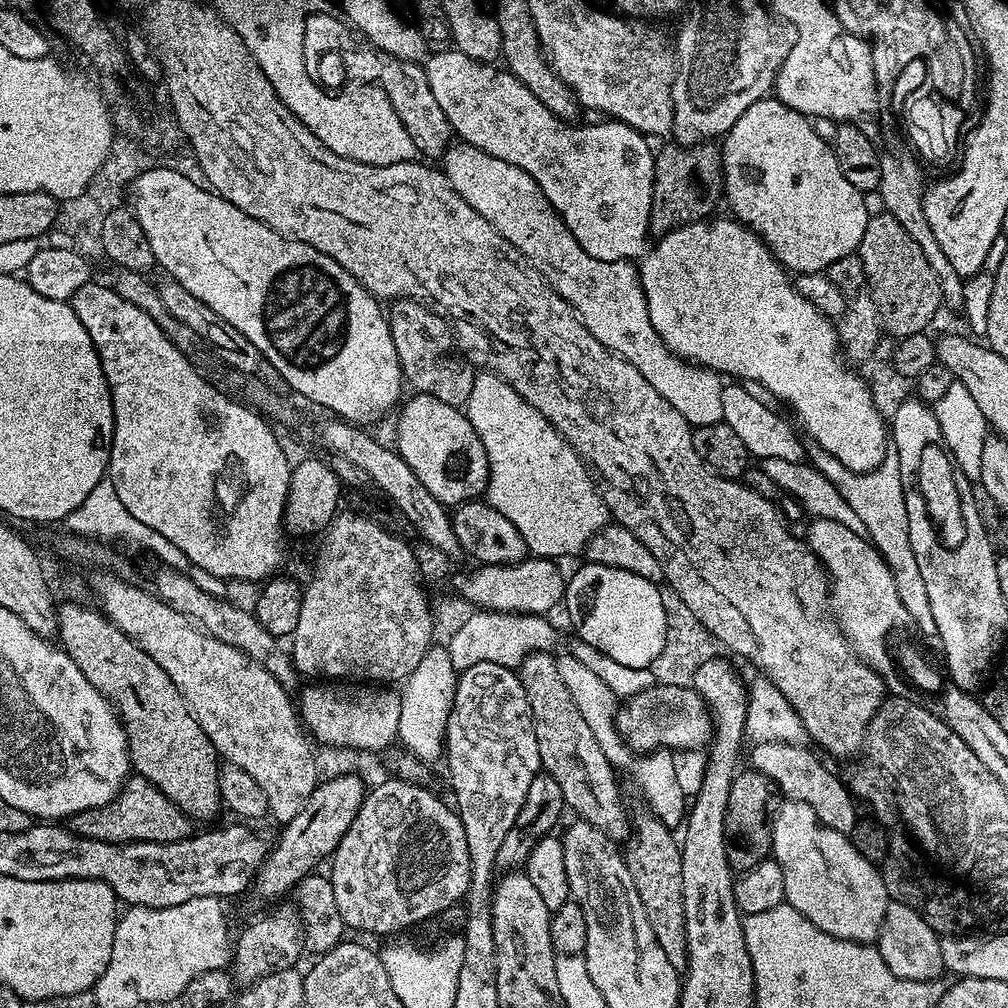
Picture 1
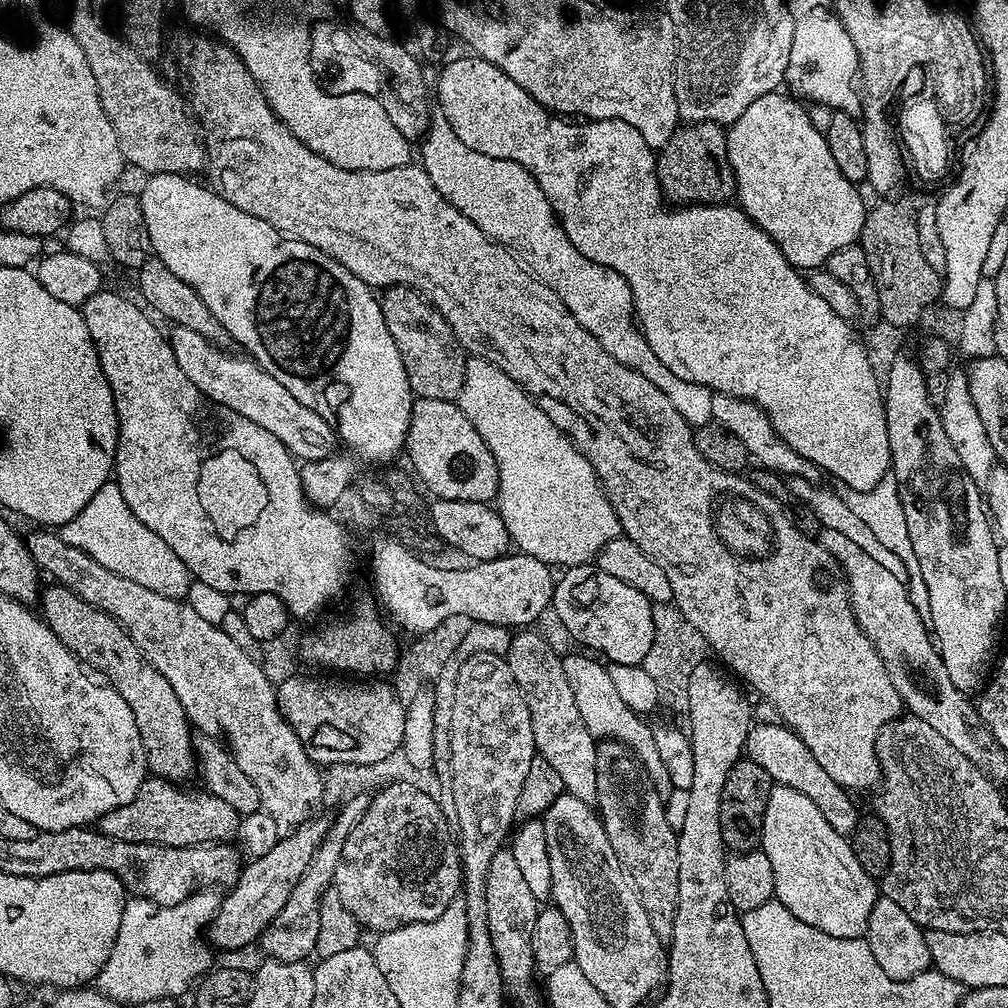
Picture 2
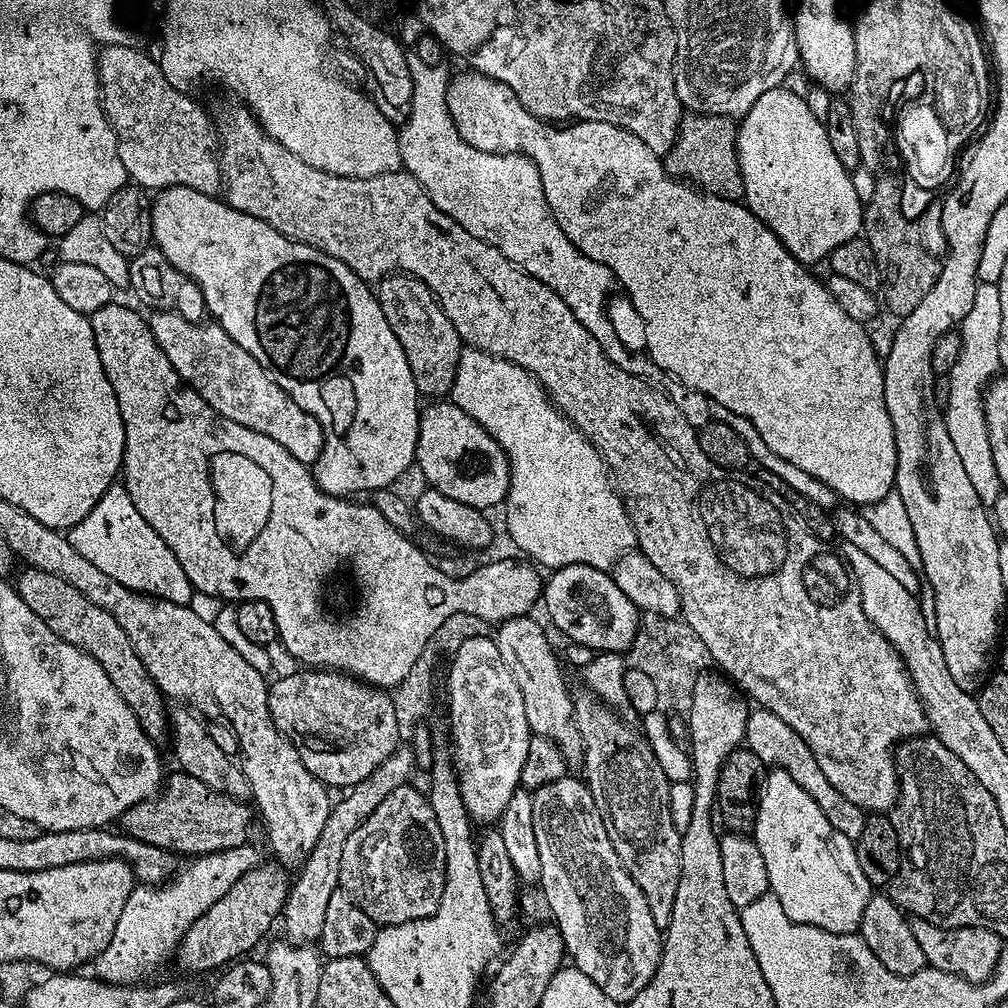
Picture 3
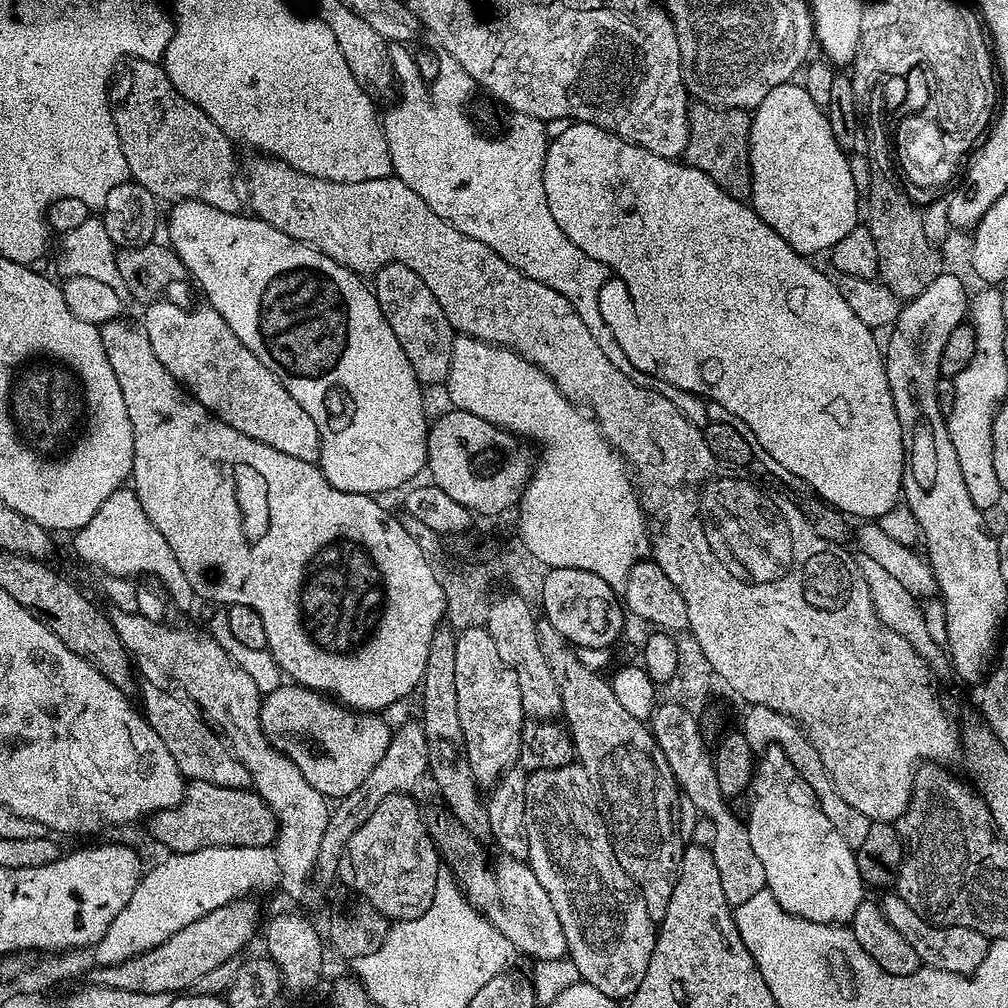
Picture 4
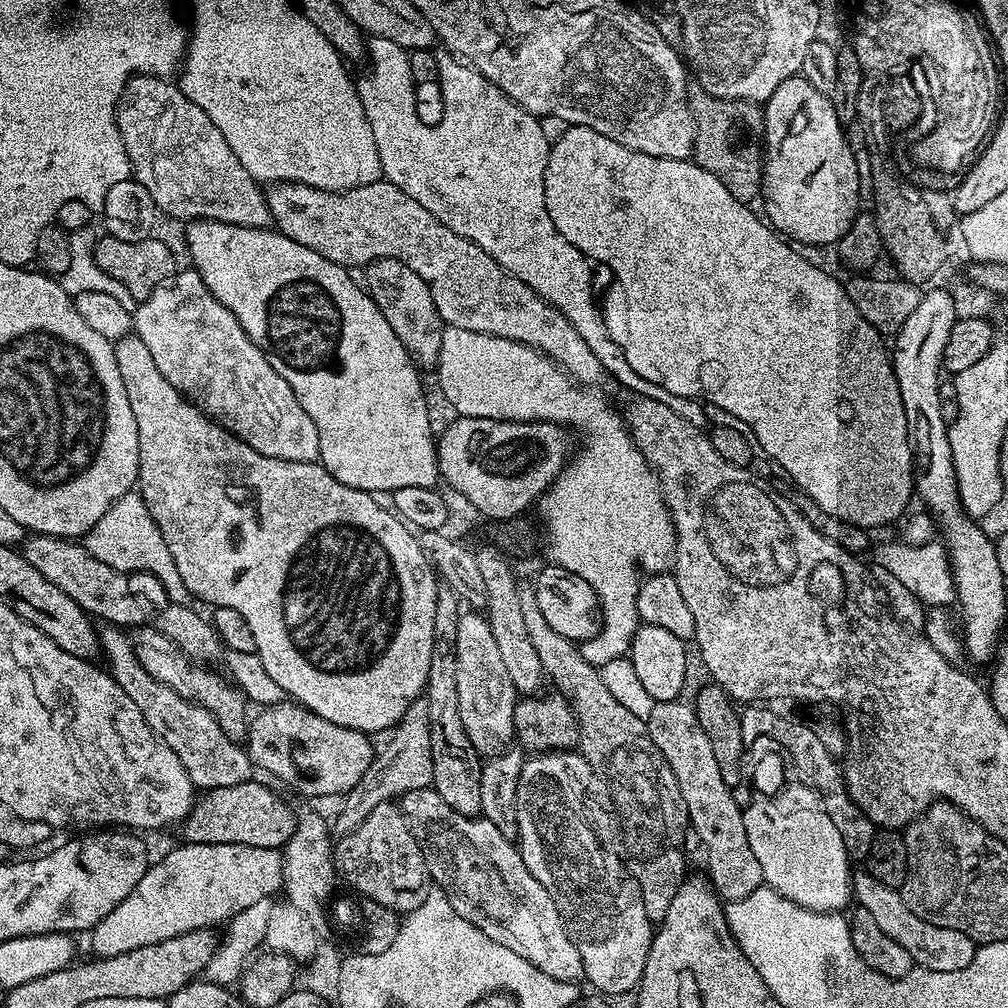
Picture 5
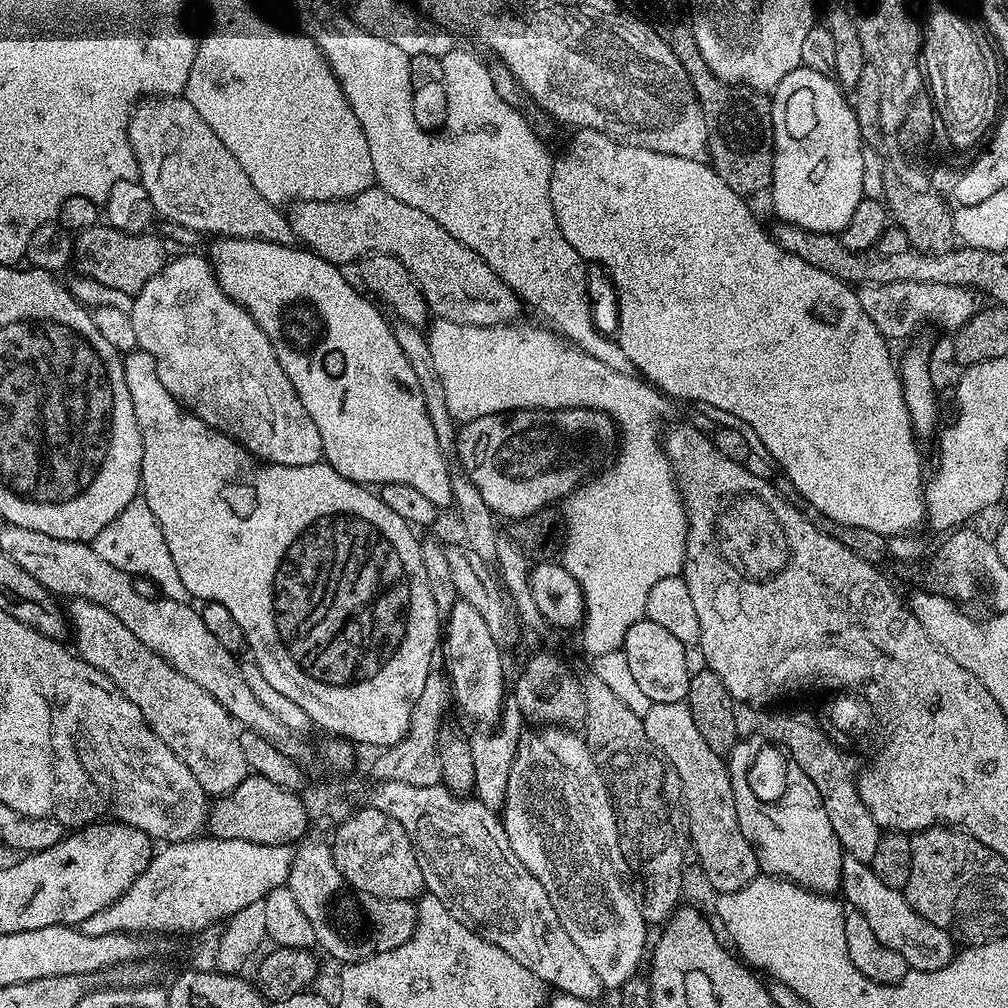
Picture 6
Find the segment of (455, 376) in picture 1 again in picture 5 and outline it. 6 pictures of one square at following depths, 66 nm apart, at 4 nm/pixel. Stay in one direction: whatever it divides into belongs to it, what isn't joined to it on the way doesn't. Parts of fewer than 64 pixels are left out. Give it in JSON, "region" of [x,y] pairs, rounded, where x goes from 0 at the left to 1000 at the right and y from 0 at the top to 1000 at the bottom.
{"region":[[[391,256],[371,258],[360,267],[360,285],[369,294],[369,298],[379,308],[383,319],[387,319],[387,327],[395,331],[399,343],[413,358],[418,366],[432,366],[438,347],[438,331],[442,324],[440,316],[435,312],[435,304],[431,304],[431,296],[427,296],[427,284],[403,264],[403,260]]]}

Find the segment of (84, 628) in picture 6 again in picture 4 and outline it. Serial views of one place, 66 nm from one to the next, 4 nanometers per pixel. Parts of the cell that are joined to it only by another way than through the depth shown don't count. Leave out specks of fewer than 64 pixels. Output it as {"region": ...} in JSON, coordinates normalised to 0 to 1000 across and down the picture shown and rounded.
{"region":[[[144,678],[142,682],[138,694],[142,708],[157,732],[165,736],[165,744],[173,748],[173,756],[177,756],[177,764],[184,775],[199,774],[212,780],[229,782],[245,782],[249,779],[248,764],[240,760],[238,753],[216,729],[215,723],[186,693],[180,692],[174,686],[152,679]]]}

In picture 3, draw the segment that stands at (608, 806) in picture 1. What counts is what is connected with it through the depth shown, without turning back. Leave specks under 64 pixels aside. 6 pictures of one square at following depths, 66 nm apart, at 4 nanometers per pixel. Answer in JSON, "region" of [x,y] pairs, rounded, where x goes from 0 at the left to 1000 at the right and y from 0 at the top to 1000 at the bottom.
{"region":[[[527,610],[506,613],[491,624],[490,634],[494,641],[494,649],[498,649],[498,657],[506,661],[506,669],[510,669],[510,677],[514,677],[514,685],[518,685],[518,696],[522,700],[522,716],[528,729],[548,734],[554,744],[558,744],[558,752],[564,763],[571,764],[579,757],[579,741],[577,728],[571,719],[568,688],[563,688],[563,679],[560,676],[560,667],[552,647],[540,628],[540,623]]]}

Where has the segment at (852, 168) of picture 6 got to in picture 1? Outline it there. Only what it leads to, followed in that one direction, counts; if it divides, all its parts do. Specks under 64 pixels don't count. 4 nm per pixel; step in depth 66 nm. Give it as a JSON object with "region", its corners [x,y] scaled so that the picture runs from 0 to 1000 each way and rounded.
{"region":[[[759,97],[748,101],[748,105],[739,109],[736,117],[732,117],[732,121],[728,121],[728,125],[724,125],[724,129],[718,132],[716,146],[714,147],[714,160],[718,166],[718,194],[720,195],[720,202],[722,198],[723,204],[726,205],[725,213],[735,222],[742,223],[757,238],[758,243],[765,248],[773,262],[778,263],[783,271],[817,270],[827,260],[831,260],[831,256],[839,256],[852,247],[855,232],[859,232],[859,220],[862,215],[856,204],[855,191],[835,175],[831,159],[826,151],[826,144],[815,141],[815,137],[812,137],[812,133],[808,133],[805,118],[792,109],[780,105],[776,100],[769,97]]]}

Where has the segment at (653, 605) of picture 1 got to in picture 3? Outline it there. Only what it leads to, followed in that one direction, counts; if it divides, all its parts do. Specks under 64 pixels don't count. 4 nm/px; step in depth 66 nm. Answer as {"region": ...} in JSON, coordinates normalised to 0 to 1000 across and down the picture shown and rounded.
{"region":[[[563,560],[561,563],[553,563],[543,572],[538,583],[538,603],[544,606],[548,619],[560,631],[564,631],[571,639],[579,643],[588,643],[591,649],[619,649],[631,635],[631,626],[635,623],[637,608],[635,604],[613,585],[606,570],[598,563],[581,562],[580,560]]]}

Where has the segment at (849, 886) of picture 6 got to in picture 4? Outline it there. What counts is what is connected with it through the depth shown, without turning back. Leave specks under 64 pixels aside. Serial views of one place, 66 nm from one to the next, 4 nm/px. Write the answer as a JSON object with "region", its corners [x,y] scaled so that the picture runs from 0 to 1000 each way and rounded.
{"region":[[[881,887],[878,893],[872,894],[873,901],[879,907],[879,915],[907,938],[907,946],[911,946],[914,957],[918,960],[930,960],[938,962],[942,966],[951,968],[962,968],[974,958],[974,954],[980,945],[981,930],[975,929],[970,923],[962,923],[958,919],[935,919],[934,917],[924,917],[917,913],[903,899],[899,899],[897,892],[888,887]]]}

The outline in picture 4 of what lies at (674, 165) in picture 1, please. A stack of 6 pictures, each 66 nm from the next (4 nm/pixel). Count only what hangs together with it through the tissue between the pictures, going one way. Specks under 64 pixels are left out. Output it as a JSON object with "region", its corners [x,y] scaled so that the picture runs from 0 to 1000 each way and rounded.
{"region":[[[688,102],[683,108],[683,140],[678,162],[696,169],[720,192],[729,198],[746,197],[746,174],[744,173],[744,125],[746,116],[736,107],[709,107],[703,103]]]}

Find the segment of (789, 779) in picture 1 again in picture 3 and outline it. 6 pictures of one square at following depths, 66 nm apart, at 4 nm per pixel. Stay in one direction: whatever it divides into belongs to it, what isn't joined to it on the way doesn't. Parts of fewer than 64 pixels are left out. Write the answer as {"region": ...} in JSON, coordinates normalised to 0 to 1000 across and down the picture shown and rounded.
{"region":[[[762,700],[751,702],[754,702],[751,706],[749,703],[743,705],[742,708],[742,719],[738,725],[740,741],[748,748],[752,748],[752,752],[756,752],[759,760],[765,760],[767,763],[774,763],[784,768],[784,771],[788,772],[801,788],[804,788],[804,792],[812,796],[812,804],[819,808],[823,819],[827,819],[831,827],[839,827],[839,831],[847,835],[855,827],[859,813],[857,803],[847,800],[843,792],[827,784],[827,780],[819,773],[819,768],[815,768],[815,763],[812,761],[808,748],[804,748],[804,740],[800,740],[800,736],[796,736],[796,732],[792,732],[792,728],[788,728],[788,724],[784,724],[784,720],[776,716],[776,712],[772,712],[769,704]]]}

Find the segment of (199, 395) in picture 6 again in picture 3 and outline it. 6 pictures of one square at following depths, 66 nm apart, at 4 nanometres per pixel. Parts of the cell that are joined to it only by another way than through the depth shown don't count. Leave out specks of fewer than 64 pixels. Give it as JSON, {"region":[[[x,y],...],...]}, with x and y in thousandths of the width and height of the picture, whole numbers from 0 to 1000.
{"region":[[[152,309],[149,313],[149,324],[157,343],[161,343],[161,351],[169,355],[169,363],[179,372],[186,384],[194,388],[204,400],[216,411],[228,415],[228,419],[236,419],[236,423],[248,423],[248,427],[256,427],[256,431],[264,431],[264,435],[272,435],[276,442],[284,442],[296,458],[311,461],[321,445],[319,423],[268,371],[256,358],[220,323],[213,319],[193,321],[181,315],[176,310]]]}

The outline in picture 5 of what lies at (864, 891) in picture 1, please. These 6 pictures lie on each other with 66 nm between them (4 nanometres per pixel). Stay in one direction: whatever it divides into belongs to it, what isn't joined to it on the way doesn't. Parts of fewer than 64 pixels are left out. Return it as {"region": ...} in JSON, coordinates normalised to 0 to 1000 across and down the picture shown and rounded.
{"region":[[[806,788],[801,800],[806,806],[794,806],[794,825],[782,825],[778,833],[766,833],[766,829],[762,829],[762,833],[746,833],[744,843],[748,843],[748,851],[752,851],[752,859],[756,859],[761,880],[797,901],[833,905],[841,893],[843,897],[846,892],[846,854],[839,839],[835,839],[835,827],[831,827],[831,819],[827,819],[823,808],[819,808],[813,791]]]}

